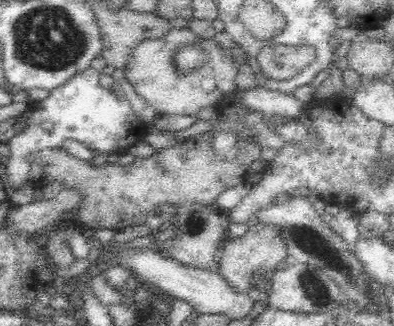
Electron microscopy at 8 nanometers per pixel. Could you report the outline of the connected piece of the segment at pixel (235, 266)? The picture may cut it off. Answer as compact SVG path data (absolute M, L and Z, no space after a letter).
M255 221L249 225L249 231L235 239L235 237L227 237L225 243L221 245L221 253L217 257L219 263L219 273L237 289L237 291L247 291L253 283L253 275L257 271L259 273L271 273L279 263L289 261L289 249L287 243L283 239L281 233L281 225L275 223L261 223Z

